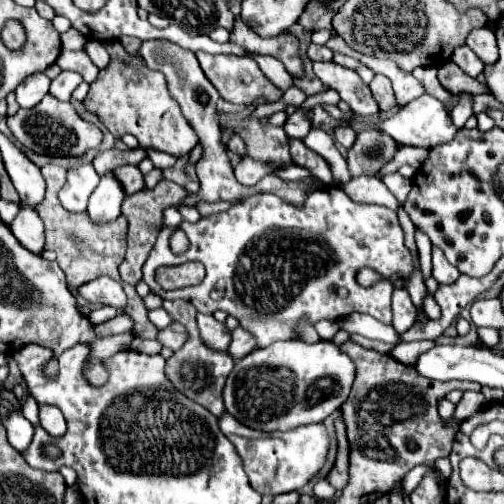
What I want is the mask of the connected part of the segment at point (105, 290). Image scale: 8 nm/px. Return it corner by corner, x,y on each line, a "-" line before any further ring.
100,276
92,282
86,282
84,286
78,288
78,294
92,304
108,304
118,308
120,312
126,308
126,294
122,290
122,286
106,276

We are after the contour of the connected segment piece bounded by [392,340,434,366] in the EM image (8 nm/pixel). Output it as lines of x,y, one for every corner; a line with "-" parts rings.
420,340
420,342
402,342
398,344
394,350
392,350
392,356
398,358
402,364
408,364
408,366
416,366
418,362
418,356
424,354
426,350
430,350
434,346
432,340

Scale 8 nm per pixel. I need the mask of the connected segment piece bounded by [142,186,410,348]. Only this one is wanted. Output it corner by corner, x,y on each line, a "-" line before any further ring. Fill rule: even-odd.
324,186
316,190
314,194
310,194
310,198
306,198
302,206
294,206
274,194
256,194
240,204
234,204
226,212
212,214
196,224
182,222
178,228
188,236
190,244
186,252
174,254
170,250
168,240
176,228
170,226
162,228
156,246
152,248
146,264
142,266
142,280
150,286
154,294
158,294
164,300
176,300
176,298
190,300
196,306
196,310
204,314
226,310
230,316
236,316
240,320
242,328
250,330
256,336
258,348
270,346
272,342
278,340
298,338
294,330
302,316
310,318
312,322
318,322
318,320
340,320
352,312
360,312
360,314
370,314
372,318
384,324
390,324
392,322
390,278
396,272
404,272
410,262
410,250
404,246
404,236
396,212
384,206
356,204
338,186
-
188,260
198,260
206,266
206,280
202,280
202,284
180,290
164,290
154,282
154,270
158,266
170,266
172,262
188,262
-
362,266
374,268
382,276
382,280
378,280
370,288
360,286
356,282
356,272

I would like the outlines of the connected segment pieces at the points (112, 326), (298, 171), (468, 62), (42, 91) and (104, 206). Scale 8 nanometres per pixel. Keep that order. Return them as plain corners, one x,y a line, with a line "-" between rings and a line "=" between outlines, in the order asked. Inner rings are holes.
118,314
116,318
112,318
112,320
104,322
104,324
94,326
94,332
96,332
98,338
104,338
104,336
112,336
112,334
132,332
132,326
134,326
134,322
130,322
128,314
=
292,164
292,166
286,166
284,170
276,170
274,176
278,176
278,178
284,180
284,182
296,182
296,180
306,180
306,178
310,178
312,174
310,174
306,168
298,166
298,164
=
460,46
454,50
452,54
452,60
472,78
476,78
482,70
484,70
484,62
468,48
468,46
=
42,72
28,76
18,88
16,88
16,98
20,108
32,108
36,106
46,94
48,94
48,86
50,86
50,78
=
112,172
102,174
98,186
90,194
88,214
90,214
92,222
104,224
104,222
110,222
112,218
118,218
124,196
126,194
124,194
120,182
114,178
114,174

